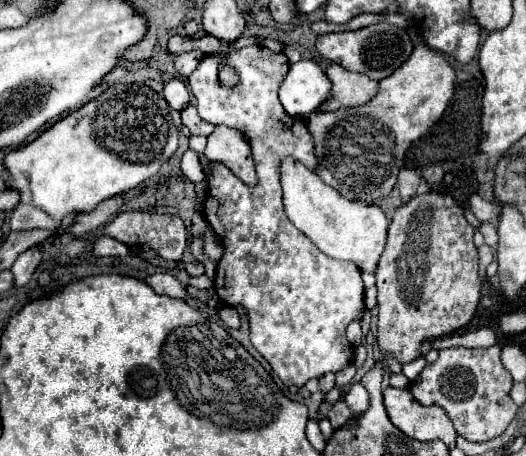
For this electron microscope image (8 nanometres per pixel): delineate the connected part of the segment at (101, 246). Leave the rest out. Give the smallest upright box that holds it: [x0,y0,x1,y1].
[92,236,130,258]

